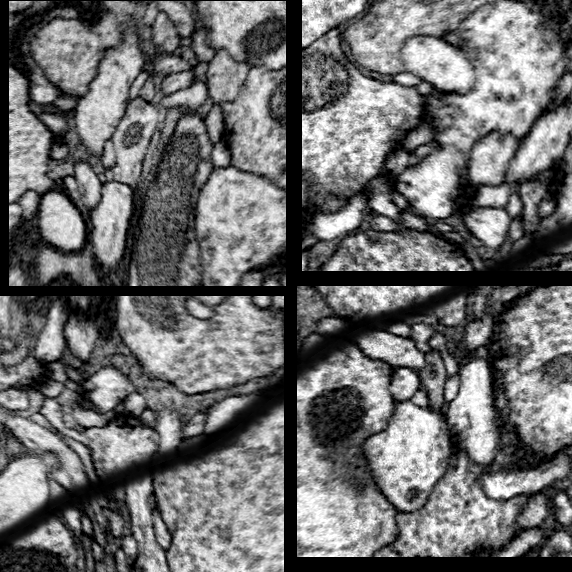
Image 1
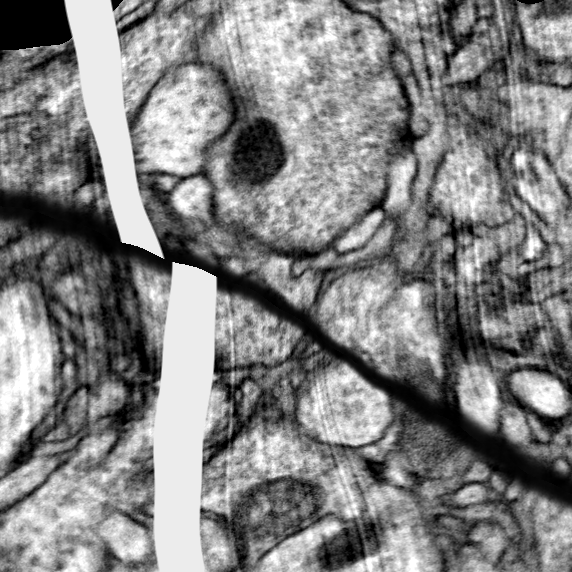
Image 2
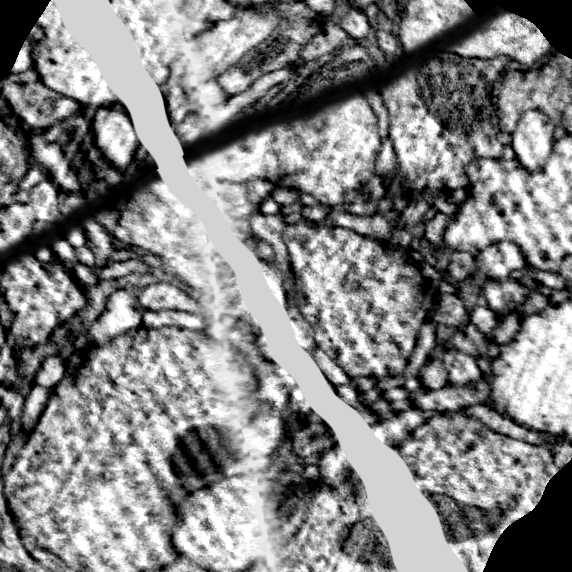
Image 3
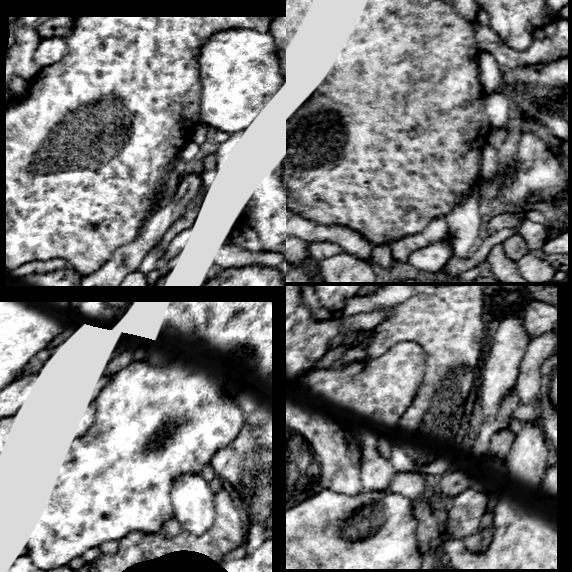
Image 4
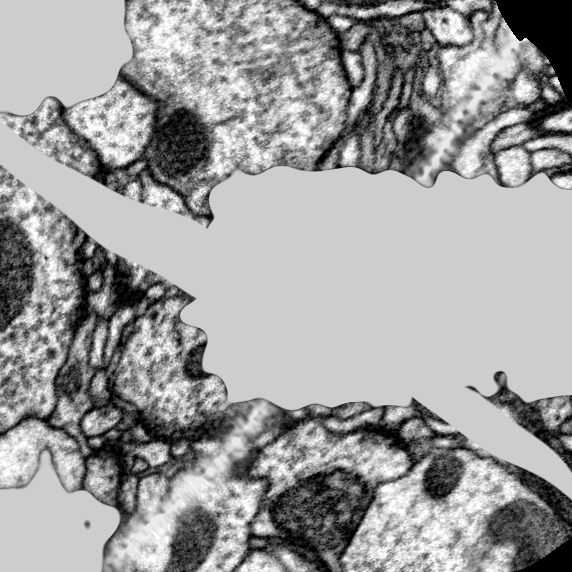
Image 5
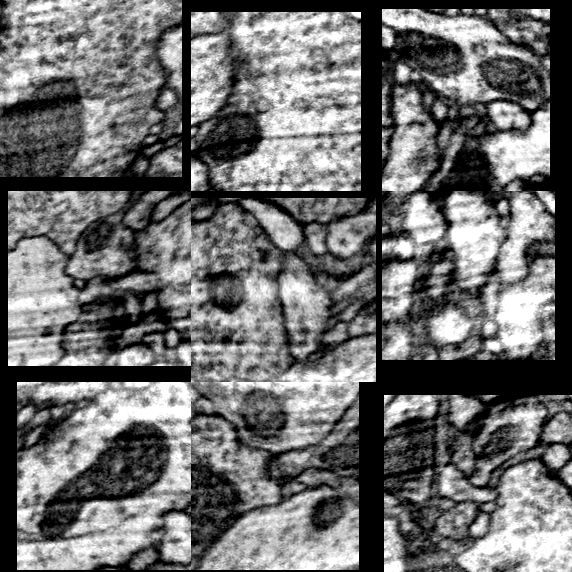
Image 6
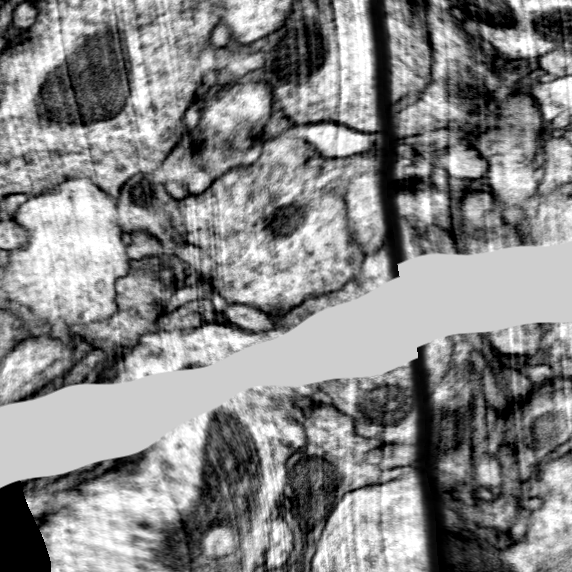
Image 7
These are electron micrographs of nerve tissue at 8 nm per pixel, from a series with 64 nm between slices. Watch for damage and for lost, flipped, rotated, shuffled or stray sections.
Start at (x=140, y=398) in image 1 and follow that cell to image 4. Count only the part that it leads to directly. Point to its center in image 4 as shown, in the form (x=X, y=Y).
(x=516, y=248)

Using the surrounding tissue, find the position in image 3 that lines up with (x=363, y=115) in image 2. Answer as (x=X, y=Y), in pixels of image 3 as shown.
(x=92, y=414)

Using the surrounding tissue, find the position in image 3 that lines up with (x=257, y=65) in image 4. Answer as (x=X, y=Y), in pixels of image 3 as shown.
(x=205, y=523)

